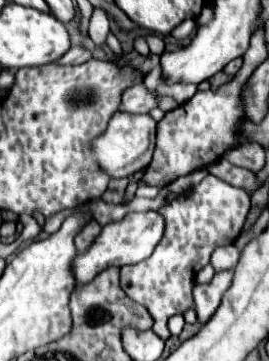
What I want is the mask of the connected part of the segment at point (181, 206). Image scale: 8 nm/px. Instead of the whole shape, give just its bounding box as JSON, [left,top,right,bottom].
[121,174,251,340]

